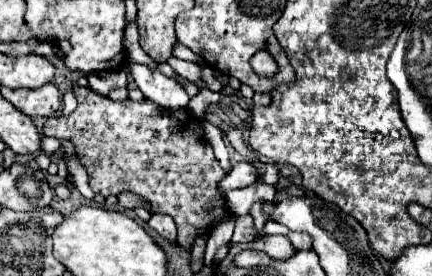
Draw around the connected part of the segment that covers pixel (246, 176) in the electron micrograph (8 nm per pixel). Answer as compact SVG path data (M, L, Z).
M237 162L231 170L231 174L227 174L221 184L219 184L219 190L223 194L227 194L229 190L233 188L245 188L249 184L255 184L257 182L257 168L251 164L251 162Z

